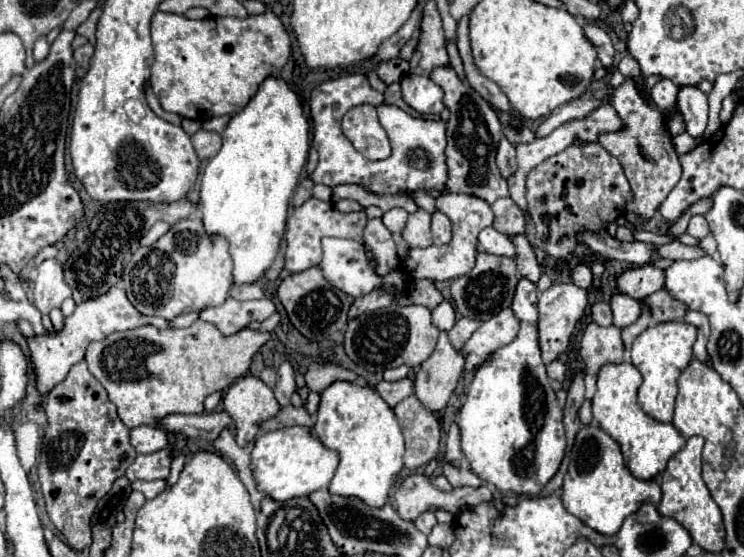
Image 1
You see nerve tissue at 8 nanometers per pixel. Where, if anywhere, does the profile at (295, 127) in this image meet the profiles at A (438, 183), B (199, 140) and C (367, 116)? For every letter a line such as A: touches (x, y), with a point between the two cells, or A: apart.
A: touches (309, 131)
B: touches (219, 149)
C: apart

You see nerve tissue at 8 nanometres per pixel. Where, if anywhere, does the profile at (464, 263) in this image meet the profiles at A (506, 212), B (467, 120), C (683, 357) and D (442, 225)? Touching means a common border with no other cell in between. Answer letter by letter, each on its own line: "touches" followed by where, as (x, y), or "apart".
A: touches (493, 215)
B: touches (472, 194)
C: apart
D: touches (450, 227)

